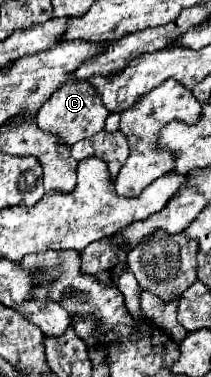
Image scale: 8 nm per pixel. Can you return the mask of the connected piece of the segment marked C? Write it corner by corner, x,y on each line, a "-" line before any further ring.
74,75
68,77
54,93
52,97
40,107
38,111
38,127
42,131
48,131
56,137
60,137
62,143
74,145
86,137
92,137
94,133
104,129
104,121
108,117
108,109
102,105
98,93
90,87
88,81
74,81

